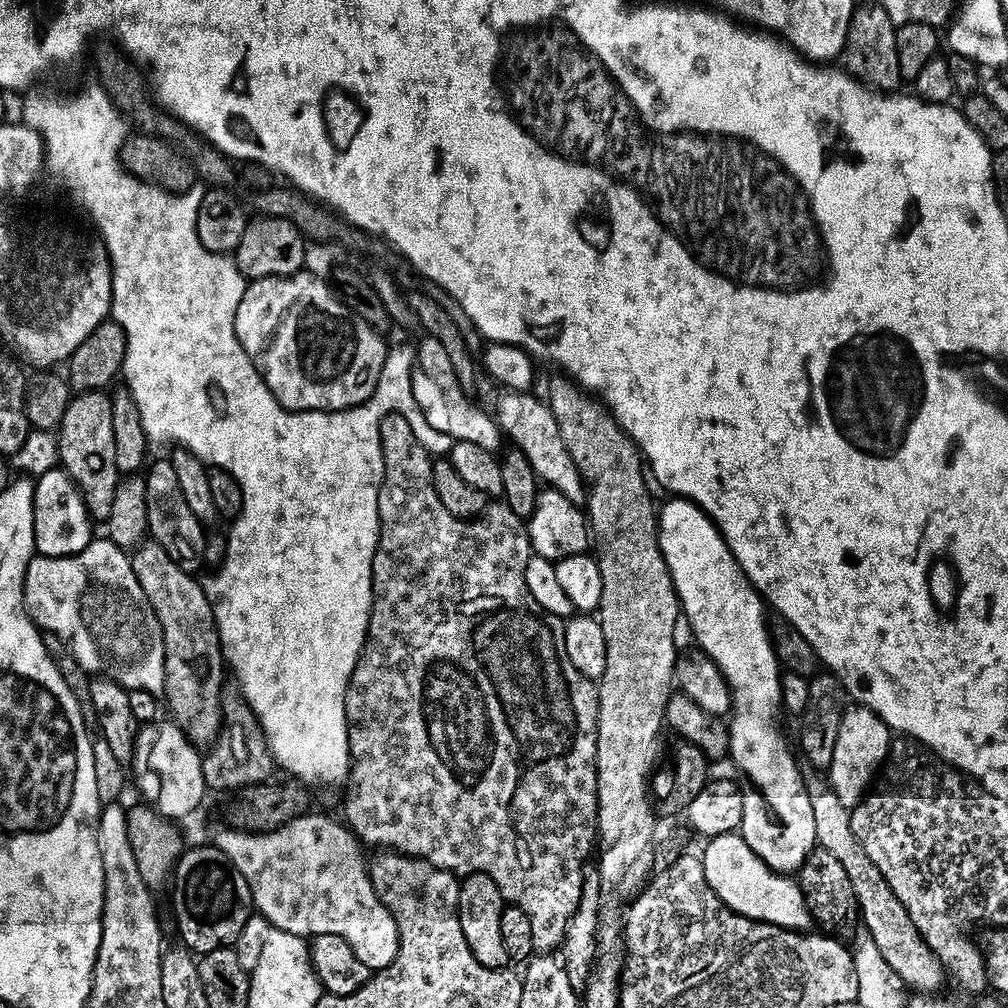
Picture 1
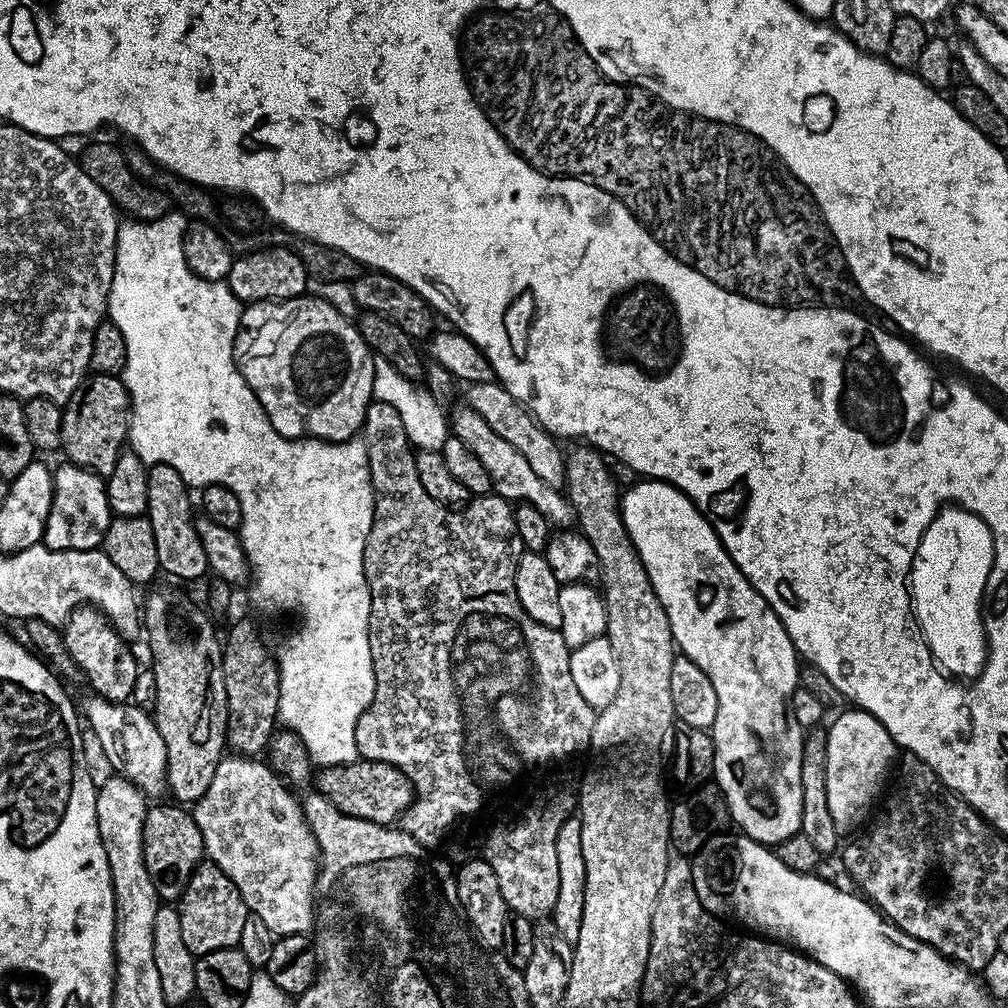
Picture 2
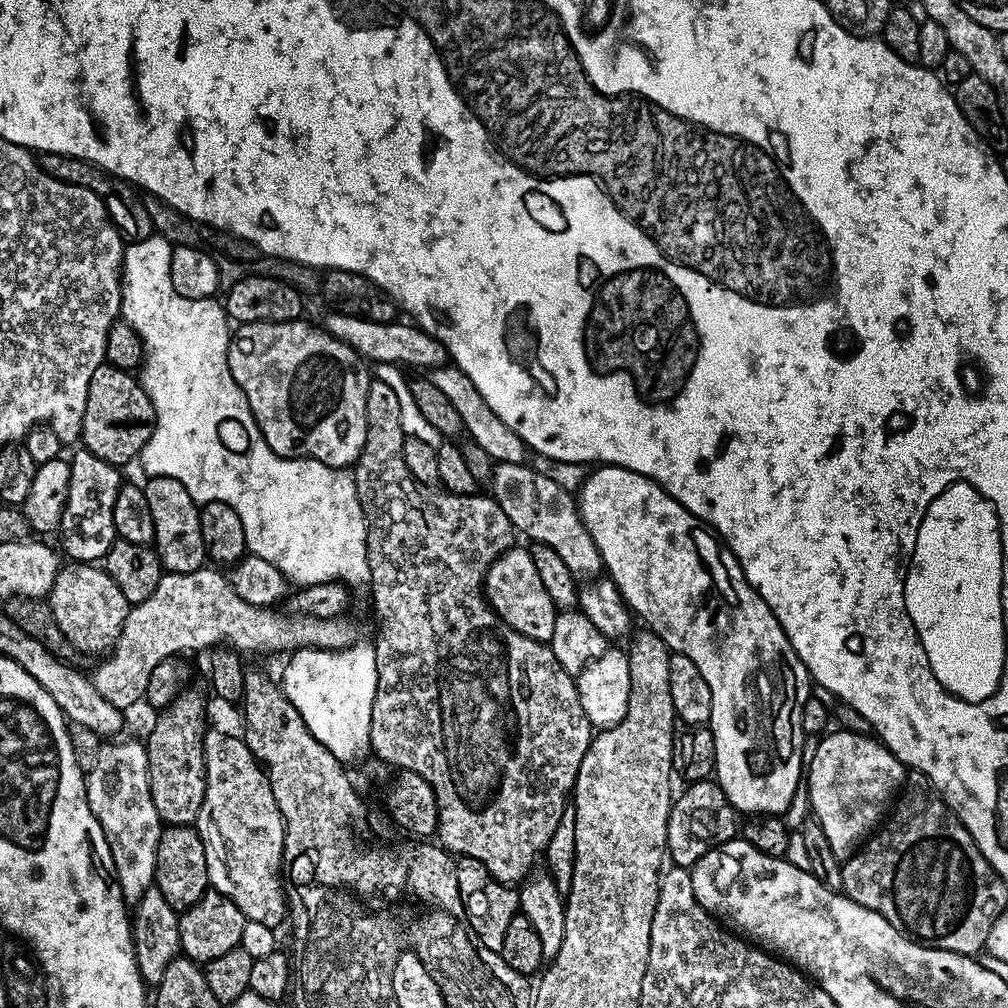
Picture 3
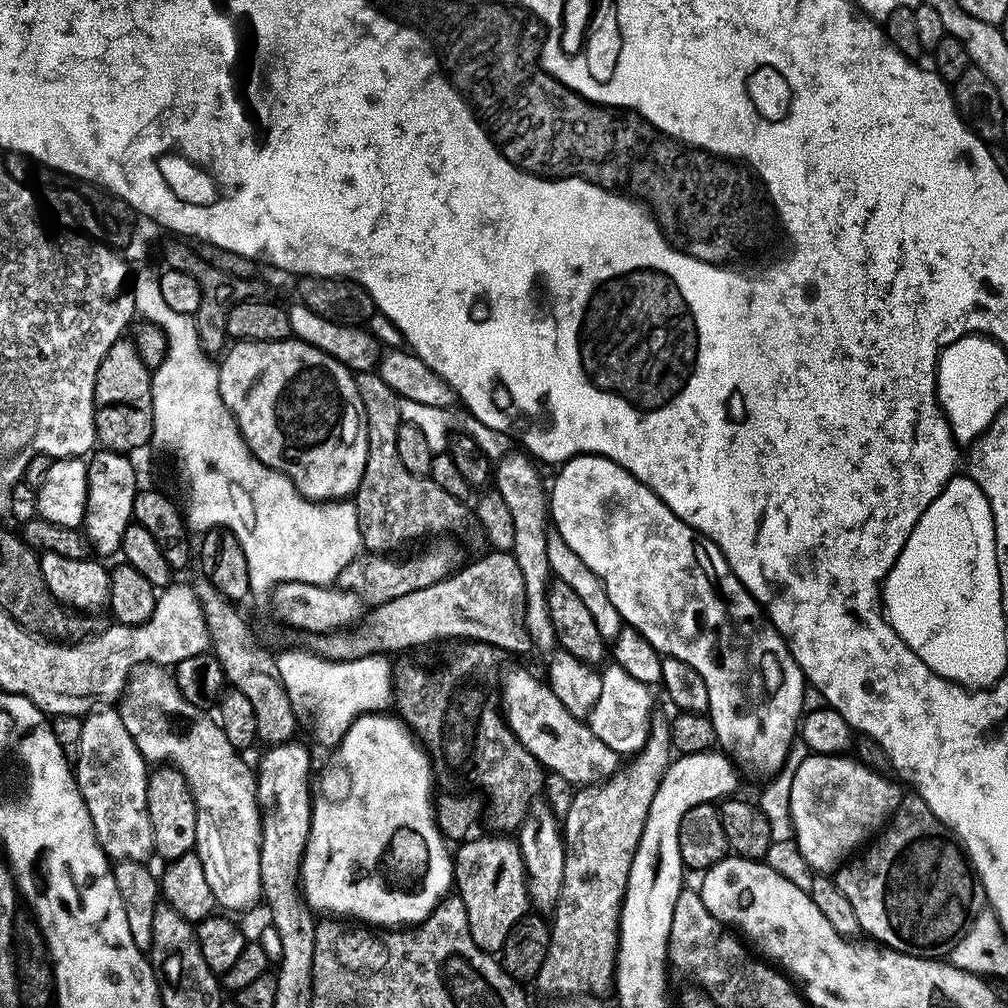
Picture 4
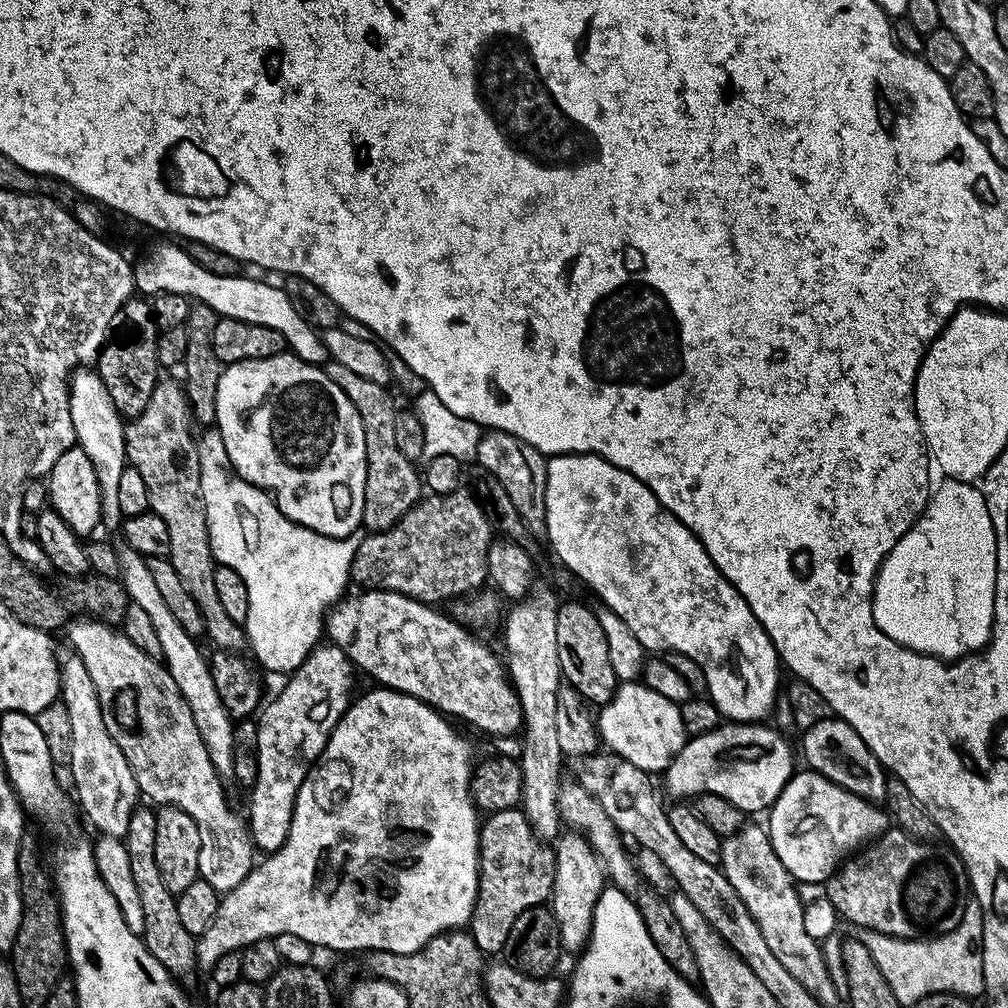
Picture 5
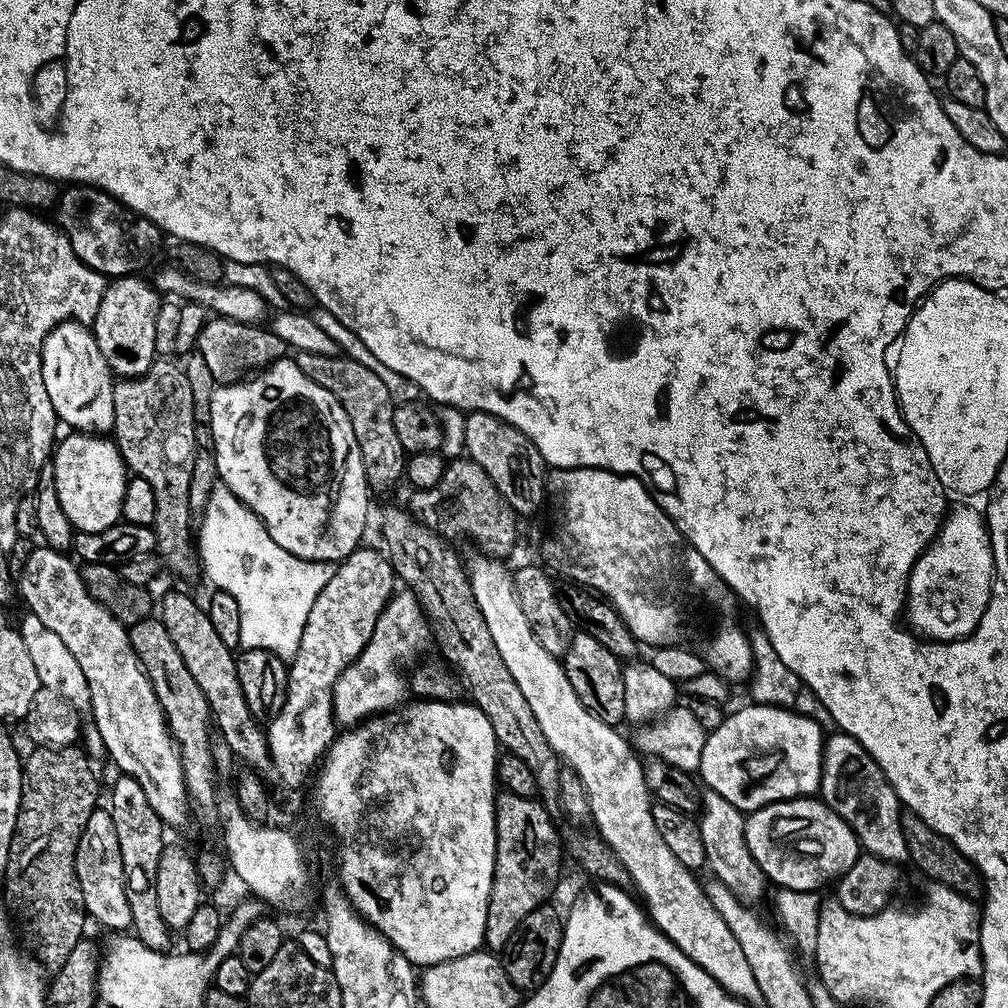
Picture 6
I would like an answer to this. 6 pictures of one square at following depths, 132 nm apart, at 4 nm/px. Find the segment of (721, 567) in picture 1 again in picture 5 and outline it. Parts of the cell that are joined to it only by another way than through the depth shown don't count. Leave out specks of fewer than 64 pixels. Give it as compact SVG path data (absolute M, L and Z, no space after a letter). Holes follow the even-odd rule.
M565 454L553 456L547 461L548 481L546 482L546 530L548 531L546 543L552 547L552 552L557 556L559 563L568 568L577 581L589 584L594 591L600 595L600 604L609 608L630 630L634 630L634 638L642 642L646 650L654 651L656 654L667 654L677 652L702 666L702 674L706 678L706 696L712 701L712 705L720 711L721 717L728 722L739 722L750 724L753 722L764 722L773 715L773 708L776 705L780 688L780 672L782 665L776 647L766 634L766 630L754 618L750 606L738 594L738 590L727 578L714 566L710 554L702 546L702 542L690 531L685 524L672 512L667 512L658 502L658 498L644 483L634 474L630 474L624 468L614 466L609 460L603 460L600 456L591 454Z

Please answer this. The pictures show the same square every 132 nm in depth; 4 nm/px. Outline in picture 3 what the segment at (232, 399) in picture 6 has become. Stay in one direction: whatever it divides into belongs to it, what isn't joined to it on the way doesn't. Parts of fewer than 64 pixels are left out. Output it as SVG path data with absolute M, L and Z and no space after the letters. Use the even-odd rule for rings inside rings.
M301 318L298 320L279 320L278 322L250 322L249 324L239 325L231 333L228 341L228 369L236 385L244 392L246 402L252 411L252 417L260 428L261 438L266 442L266 446L270 446L270 450L274 454L284 457L285 460L304 457L306 459L316 459L330 467L348 468L355 465L362 446L366 442L366 430L368 429L368 423L366 422L366 390L368 389L370 372L368 373L364 369L366 364L362 357L353 348L346 346L346 342L334 338L328 332L325 332L323 327L316 325L315 328L314 325L307 324L306 320Z

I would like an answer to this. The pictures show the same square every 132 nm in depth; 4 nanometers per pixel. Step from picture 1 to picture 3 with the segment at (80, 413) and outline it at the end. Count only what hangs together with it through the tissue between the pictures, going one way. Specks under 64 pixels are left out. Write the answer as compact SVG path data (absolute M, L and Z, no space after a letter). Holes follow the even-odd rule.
M107 362L94 370L84 411L83 447L106 462L124 466L127 460L135 461L139 457L140 449L152 437L155 422L156 407L145 394L141 381L131 371Z

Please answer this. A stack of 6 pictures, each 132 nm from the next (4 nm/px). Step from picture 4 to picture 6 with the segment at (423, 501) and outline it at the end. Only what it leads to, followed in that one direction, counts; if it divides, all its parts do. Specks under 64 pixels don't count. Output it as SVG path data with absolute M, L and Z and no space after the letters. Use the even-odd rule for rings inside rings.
M296 352L294 359L306 378L330 390L330 394L338 398L342 410L346 410L346 418L350 418L350 426L354 426L354 438L358 438L358 450L362 454L369 489L373 493L384 492L396 479L399 481L404 475L406 453L394 430L394 405L382 378L378 378L374 370L366 370L362 362L354 362L343 354L323 356Z

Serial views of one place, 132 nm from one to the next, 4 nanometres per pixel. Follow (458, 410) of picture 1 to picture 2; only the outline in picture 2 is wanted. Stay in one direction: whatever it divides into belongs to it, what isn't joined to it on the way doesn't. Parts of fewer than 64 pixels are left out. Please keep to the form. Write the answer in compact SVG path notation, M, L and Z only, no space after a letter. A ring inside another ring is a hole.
M456 406L451 409L450 432L462 442L466 442L466 446L470 446L470 451L482 461L482 466L486 466L486 474L490 474L492 492L495 495L509 502L533 504L553 526L568 526L573 523L574 513L565 493L542 482L542 478L534 474L526 458L522 458L522 454L518 454L518 450L514 450L514 446L506 442L506 438L498 438L498 434L494 434L489 424L472 408Z

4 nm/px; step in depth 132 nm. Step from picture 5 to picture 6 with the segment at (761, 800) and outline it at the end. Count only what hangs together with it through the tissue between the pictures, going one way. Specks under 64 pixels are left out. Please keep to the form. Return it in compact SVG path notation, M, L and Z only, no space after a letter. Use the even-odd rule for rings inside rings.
M748 702L745 708L740 708L737 712L729 711L724 717L724 721L713 732L707 733L704 737L704 745L700 751L700 767L698 769L699 779L704 779L703 787L710 792L722 794L730 806L734 806L745 814L757 812L759 808L765 808L767 804L773 804L776 800L795 800L797 796L812 796L819 793L820 775L823 772L823 748L825 743L825 733L820 733L820 728L808 716L799 716L792 708L780 708L778 705L764 705L757 702Z

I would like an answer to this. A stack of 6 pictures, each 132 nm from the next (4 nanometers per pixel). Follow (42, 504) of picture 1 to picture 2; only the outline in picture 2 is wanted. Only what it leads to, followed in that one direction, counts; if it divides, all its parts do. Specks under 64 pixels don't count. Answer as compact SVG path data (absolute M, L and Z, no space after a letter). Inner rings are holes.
M71 462L55 465L52 473L52 501L46 518L43 545L50 550L90 550L100 548L113 520L108 505L108 485L97 472L80 468Z

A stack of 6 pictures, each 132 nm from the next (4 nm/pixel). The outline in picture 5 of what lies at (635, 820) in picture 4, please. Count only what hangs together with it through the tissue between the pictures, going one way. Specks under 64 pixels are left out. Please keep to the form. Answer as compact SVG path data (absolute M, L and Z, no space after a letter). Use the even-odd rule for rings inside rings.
M564 834L555 841L556 873L552 883L550 907L558 922L560 947L565 953L579 953L588 942L592 914L600 893L606 887L604 867L587 840L579 834Z

